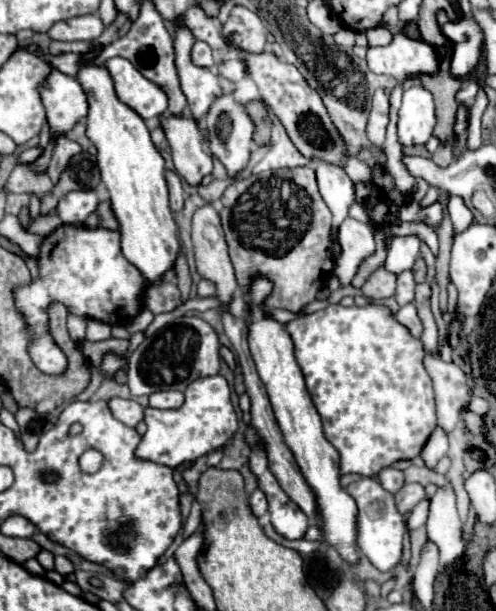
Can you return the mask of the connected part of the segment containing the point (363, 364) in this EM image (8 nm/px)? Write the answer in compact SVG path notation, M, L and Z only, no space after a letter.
M327 305L321 311L303 315L285 325L295 343L295 357L305 375L307 391L323 419L329 443L339 451L339 471L375 477L381 469L399 459L413 459L421 453L435 427L435 397L431 379L423 367L423 345L399 325L387 307L343 307Z

